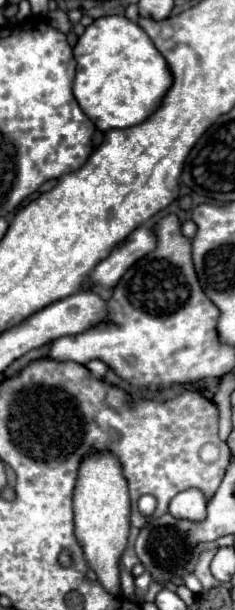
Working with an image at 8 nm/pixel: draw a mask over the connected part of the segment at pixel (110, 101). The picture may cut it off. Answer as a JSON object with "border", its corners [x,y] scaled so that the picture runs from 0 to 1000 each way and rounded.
{"border":[[[443,26],[400,33],[332,62],[315,95],[315,157],[357,187],[434,216],[596,203],[647,180],[664,180],[732,138],[723,115],[630,56],[528,26]]]}

